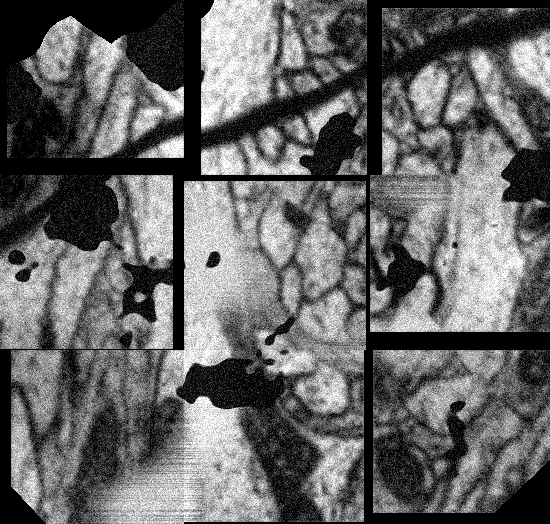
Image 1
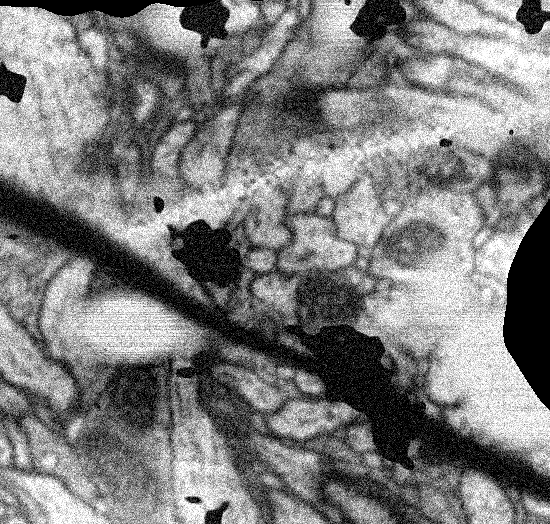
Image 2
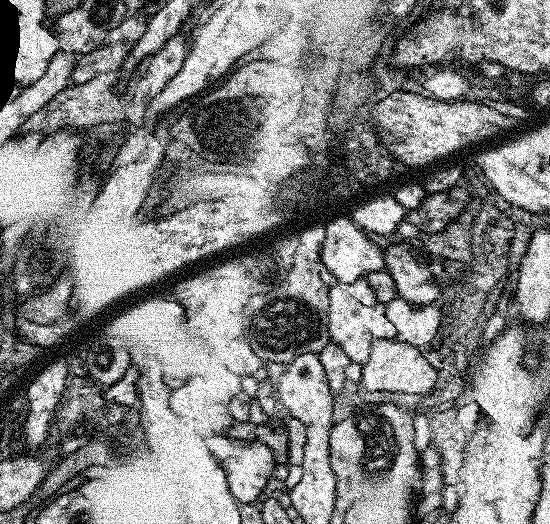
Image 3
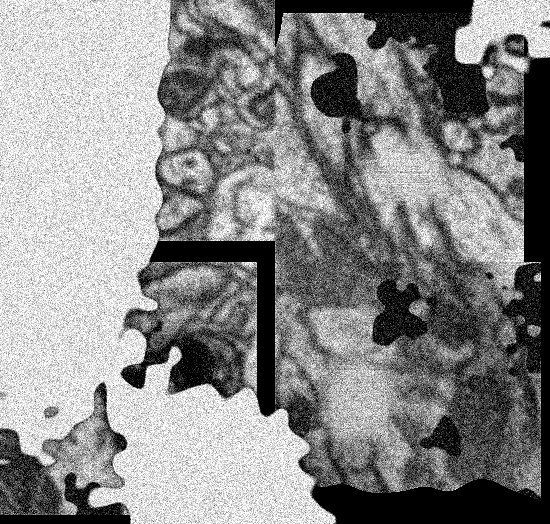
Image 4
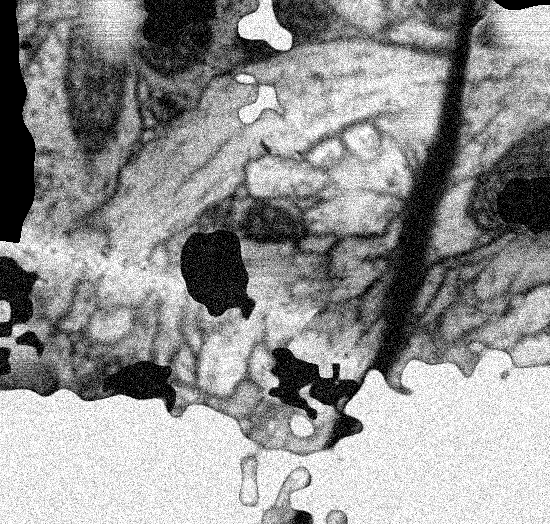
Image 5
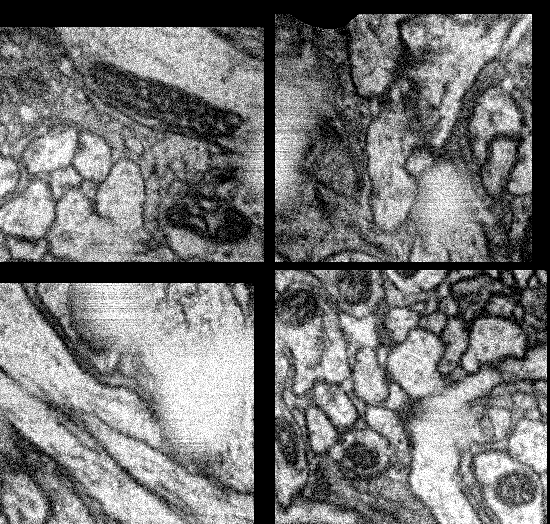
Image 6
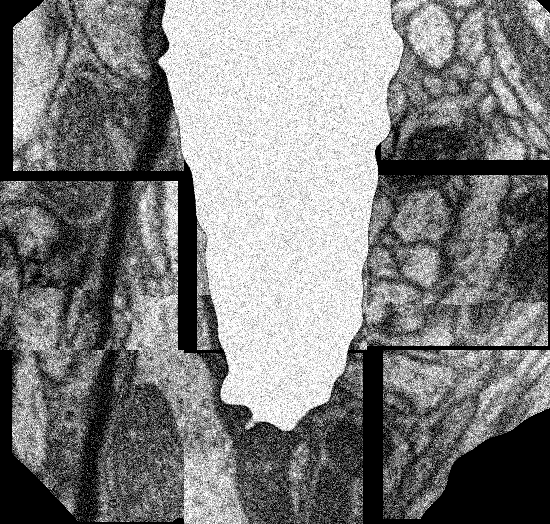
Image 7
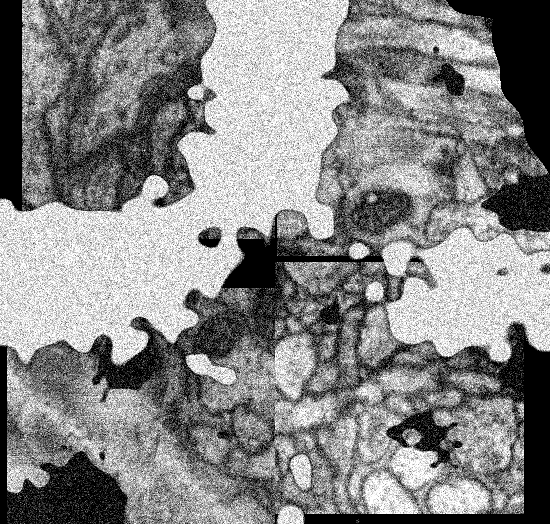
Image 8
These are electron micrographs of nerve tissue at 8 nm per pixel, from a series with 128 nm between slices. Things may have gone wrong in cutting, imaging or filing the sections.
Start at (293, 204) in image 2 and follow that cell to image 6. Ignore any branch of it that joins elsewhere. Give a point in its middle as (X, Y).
(66, 178)

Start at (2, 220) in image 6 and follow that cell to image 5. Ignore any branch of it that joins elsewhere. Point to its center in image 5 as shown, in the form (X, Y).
(392, 174)

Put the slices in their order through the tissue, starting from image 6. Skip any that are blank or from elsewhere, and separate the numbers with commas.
6, 3, 8, 2, 4, 7, 1, 5

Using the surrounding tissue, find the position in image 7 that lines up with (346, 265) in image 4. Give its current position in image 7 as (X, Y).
(102, 188)

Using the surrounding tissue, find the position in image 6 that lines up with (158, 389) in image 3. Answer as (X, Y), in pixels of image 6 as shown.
(392, 407)

